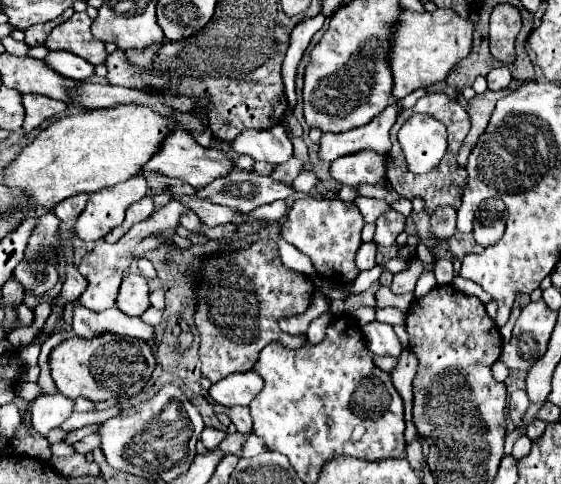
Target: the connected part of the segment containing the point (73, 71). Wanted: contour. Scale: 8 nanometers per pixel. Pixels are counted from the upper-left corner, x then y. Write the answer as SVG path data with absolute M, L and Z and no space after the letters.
M53 50L45 56L45 64L55 70L57 74L83 82L93 74L93 66L89 62L85 62L83 58L75 56L73 52L63 52L63 50Z

